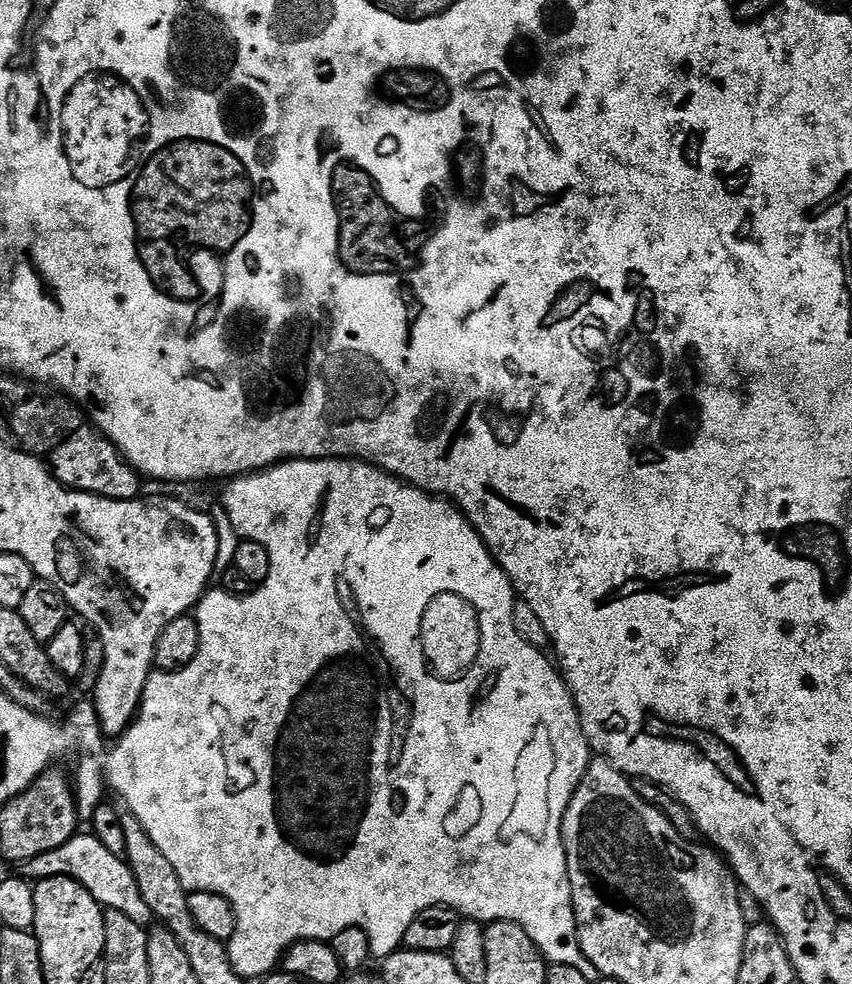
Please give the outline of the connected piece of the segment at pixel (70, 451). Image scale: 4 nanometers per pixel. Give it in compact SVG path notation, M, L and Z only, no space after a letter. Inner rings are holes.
M95 427L79 428L62 446L49 452L46 463L52 470L52 477L63 488L74 492L88 492L92 496L105 496L108 500L134 500L141 495L142 477L131 464Z

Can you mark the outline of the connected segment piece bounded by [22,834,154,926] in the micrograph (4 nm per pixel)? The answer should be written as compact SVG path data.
M77 834L70 838L70 842L58 846L58 850L50 850L46 854L38 854L38 858L33 860L25 860L22 871L32 882L55 876L71 876L86 890L90 890L101 908L119 910L126 914L126 918L145 926L153 923L154 914L142 898L142 890L138 890L138 878L134 878L128 861L118 854L110 854L110 850L106 850L106 846L102 846L102 842L98 842L98 838L91 834Z

